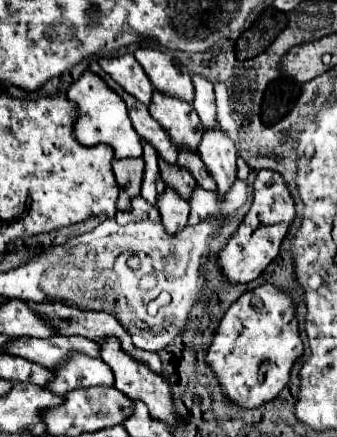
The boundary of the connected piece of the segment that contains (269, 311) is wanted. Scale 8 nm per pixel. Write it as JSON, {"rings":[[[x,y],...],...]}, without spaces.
{"rings":[[[263,283],[257,289],[243,293],[221,319],[217,335],[209,347],[207,363],[213,367],[219,383],[223,385],[223,393],[237,405],[257,407],[261,403],[275,399],[279,391],[287,385],[293,363],[303,355],[303,341],[299,335],[299,321],[295,311],[297,305],[293,303],[293,297],[289,293],[285,293],[277,285]]]}

